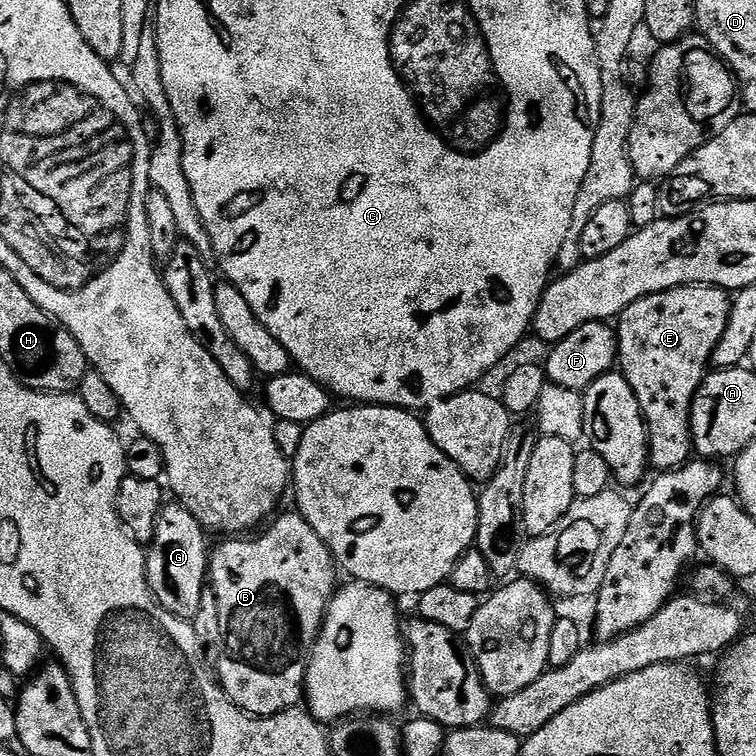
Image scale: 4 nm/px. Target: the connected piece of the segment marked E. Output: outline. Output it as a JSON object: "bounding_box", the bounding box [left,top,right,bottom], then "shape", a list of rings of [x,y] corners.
{"bounding_box":[615,286,732,473],"shape":[[[685,286],[638,298],[638,302],[626,306],[615,321],[618,370],[626,382],[630,382],[630,390],[634,390],[640,403],[648,427],[648,459],[657,473],[672,472],[693,459],[692,400],[710,371],[712,355],[718,342],[722,342],[722,334],[726,334],[731,313],[732,300],[725,289]]]}

